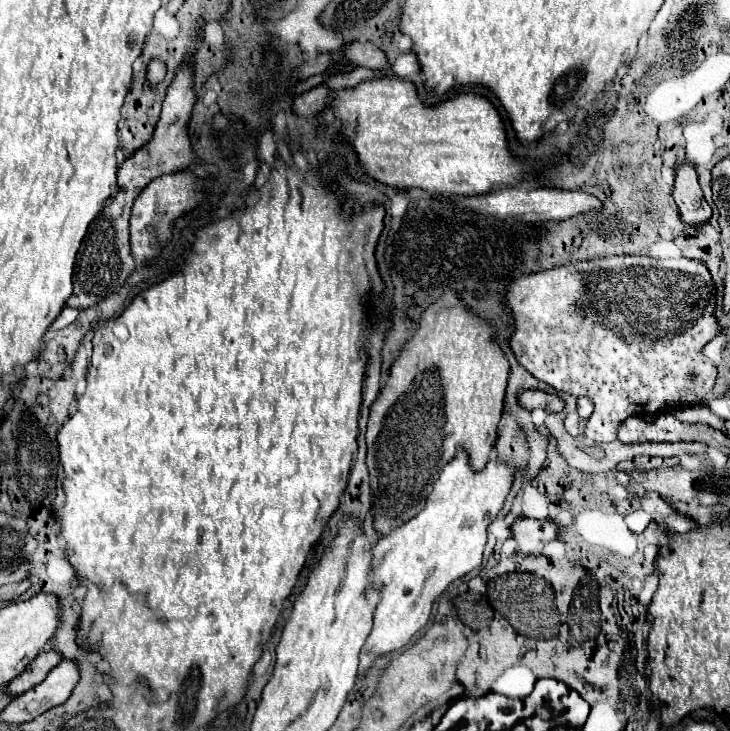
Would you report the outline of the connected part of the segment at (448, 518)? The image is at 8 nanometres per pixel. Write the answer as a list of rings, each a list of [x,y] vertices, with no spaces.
[[[458,449],[456,457],[452,461],[448,461],[448,465],[442,469],[440,477],[436,479],[434,489],[428,495],[424,509],[418,515],[414,515],[412,519],[408,519],[406,523],[392,529],[388,535],[384,535],[378,541],[378,545],[374,547],[374,567],[372,567],[370,579],[374,585],[382,587],[382,599],[374,611],[374,627],[360,651],[360,673],[362,675],[368,671],[368,667],[374,663],[374,659],[378,655],[388,653],[388,651],[398,651],[404,645],[408,645],[408,641],[414,637],[414,633],[428,623],[434,599],[438,599],[452,581],[464,577],[474,567],[480,567],[482,551],[486,545],[486,529],[500,513],[504,499],[512,487],[514,473],[516,473],[516,467],[512,463],[500,459],[496,449],[492,449],[492,455],[490,455],[484,471],[474,471],[470,467],[468,453],[464,453],[464,449]]]

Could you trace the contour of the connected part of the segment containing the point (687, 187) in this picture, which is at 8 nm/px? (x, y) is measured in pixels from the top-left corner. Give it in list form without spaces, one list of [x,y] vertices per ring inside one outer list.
[[[682,163],[676,171],[676,187],[674,187],[674,199],[680,207],[682,219],[700,229],[704,223],[712,217],[712,207],[702,197],[702,189],[698,183],[698,175],[692,163]]]

